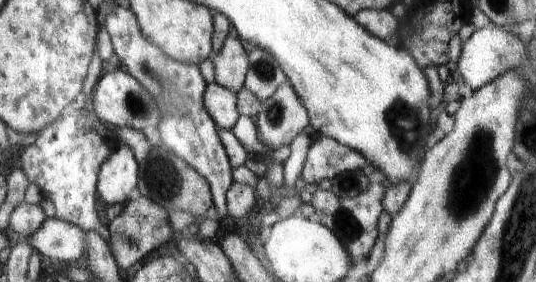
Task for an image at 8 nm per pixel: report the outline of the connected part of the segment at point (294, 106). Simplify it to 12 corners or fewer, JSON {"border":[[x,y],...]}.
{"border":[[282,83],[255,117],[271,151],[309,125],[293,86]]}

